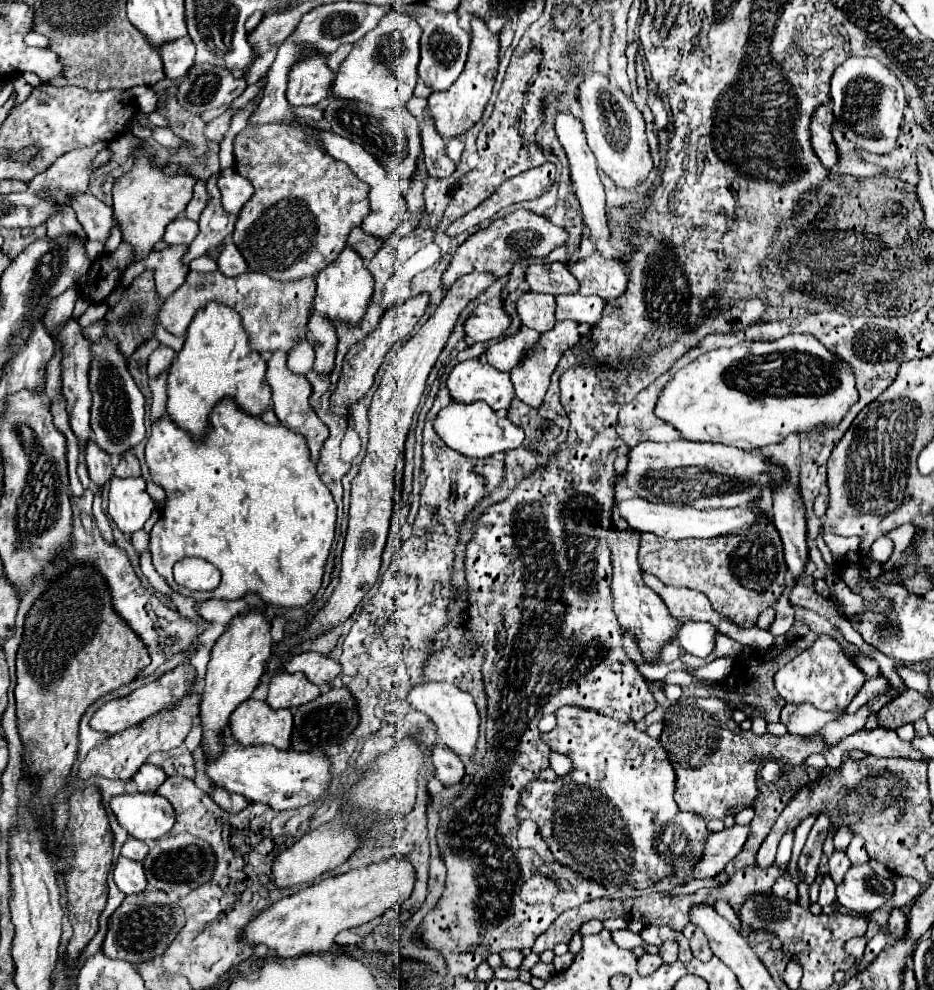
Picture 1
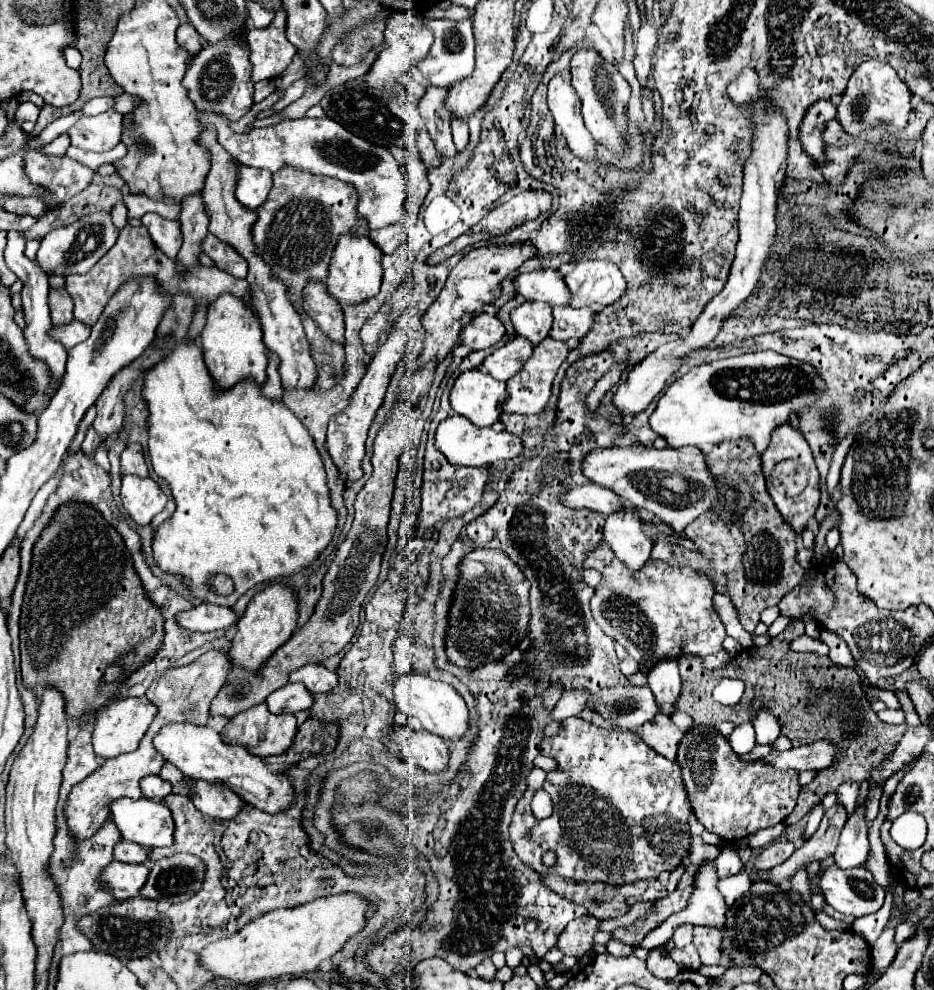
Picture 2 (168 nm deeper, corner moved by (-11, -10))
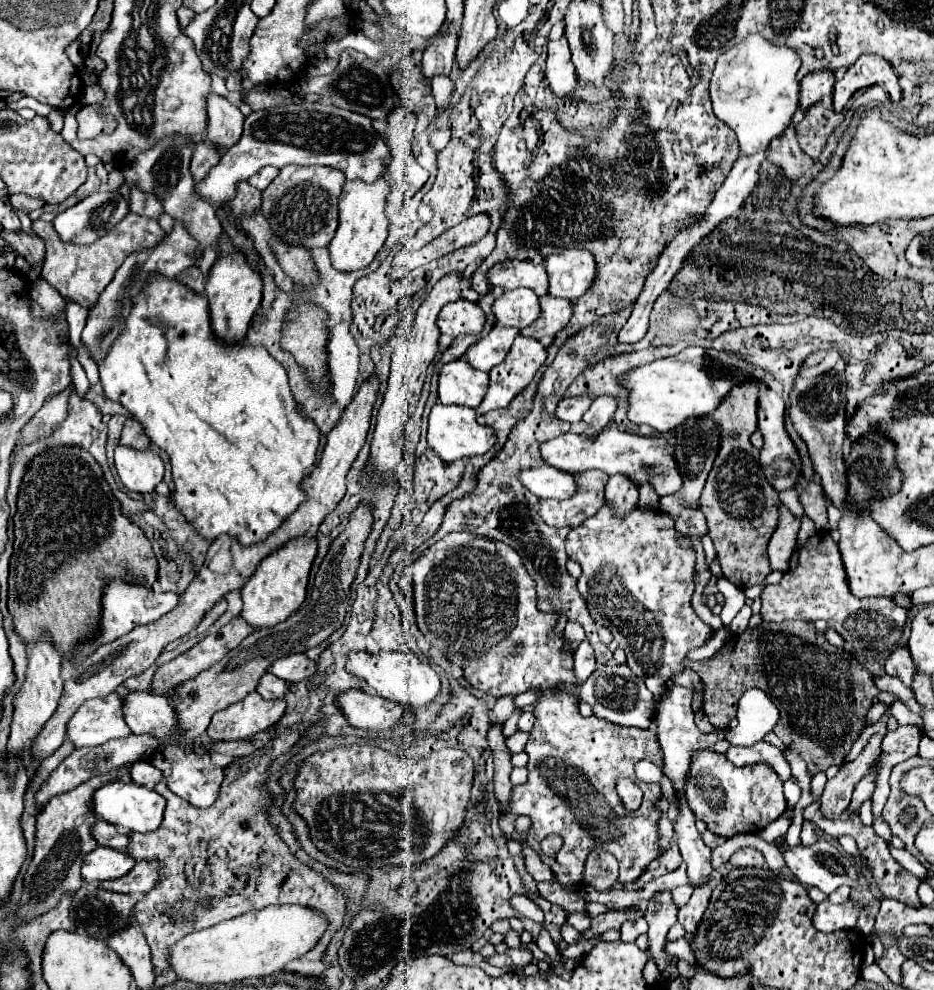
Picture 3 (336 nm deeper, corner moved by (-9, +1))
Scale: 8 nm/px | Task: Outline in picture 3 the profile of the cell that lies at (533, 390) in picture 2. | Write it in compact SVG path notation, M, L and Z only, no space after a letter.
M519 335L513 341L513 347L509 349L507 357L497 367L493 367L489 371L489 389L485 393L485 399L477 407L477 413L485 415L491 409L499 409L499 407L509 405L509 401L529 385L529 381L533 379L533 375L537 373L537 369L543 365L545 357L547 357L547 347L543 347L537 339L529 339L529 337L521 337Z

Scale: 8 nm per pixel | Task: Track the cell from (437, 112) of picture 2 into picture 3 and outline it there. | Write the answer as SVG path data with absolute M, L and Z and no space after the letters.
M449 31L449 35L437 35L431 39L429 47L423 53L423 75L431 79L437 73L449 75L455 63L455 49L457 49L457 31Z

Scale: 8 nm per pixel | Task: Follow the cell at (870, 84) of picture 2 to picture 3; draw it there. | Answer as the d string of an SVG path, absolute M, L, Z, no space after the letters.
M861 55L847 71L845 75L835 83L833 87L833 109L843 111L845 103L851 99L851 95L863 87L869 87L881 83L885 87L893 101L901 99L901 87L899 77L879 55Z

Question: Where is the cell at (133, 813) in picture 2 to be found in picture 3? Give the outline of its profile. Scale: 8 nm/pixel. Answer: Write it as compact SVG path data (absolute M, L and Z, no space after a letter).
M109 781L101 785L93 795L93 811L97 817L105 819L111 825L119 825L127 831L139 831L149 833L155 831L163 821L165 811L165 799L155 793L153 789L145 789L137 783L121 783L121 781Z

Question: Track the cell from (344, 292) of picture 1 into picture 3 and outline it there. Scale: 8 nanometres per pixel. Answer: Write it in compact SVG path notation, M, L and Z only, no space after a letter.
M389 175L377 179L377 183L361 183L361 179L345 183L339 197L339 229L329 245L331 263L335 269L339 271L363 269L381 251L389 231L389 219L385 215L385 203L389 191L391 191Z

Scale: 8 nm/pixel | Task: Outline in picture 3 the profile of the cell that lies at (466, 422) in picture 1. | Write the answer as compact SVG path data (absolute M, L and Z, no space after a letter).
M435 403L429 413L429 431L427 431L429 447L445 461L451 463L455 459L483 455L495 445L495 433L487 425L479 425L475 419L475 411L471 407L459 405L441 405Z

